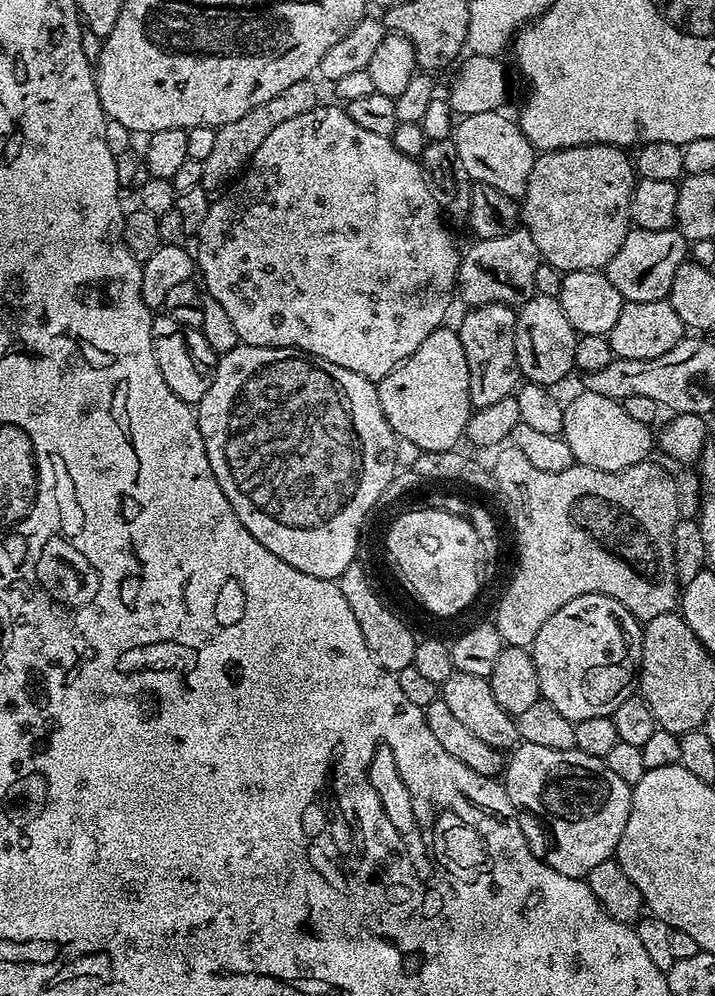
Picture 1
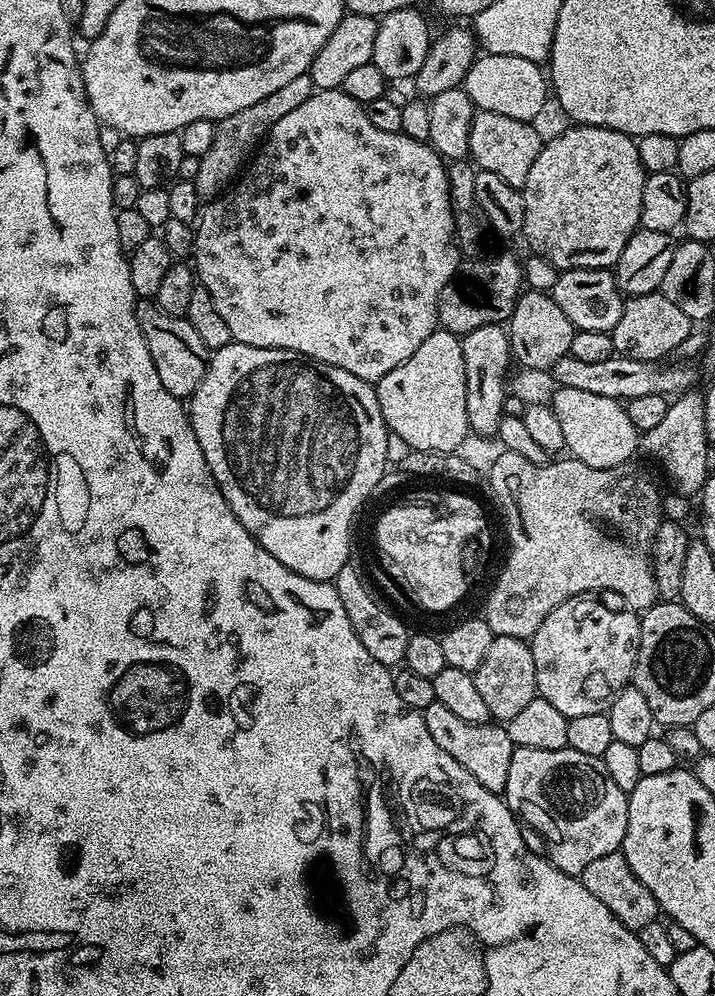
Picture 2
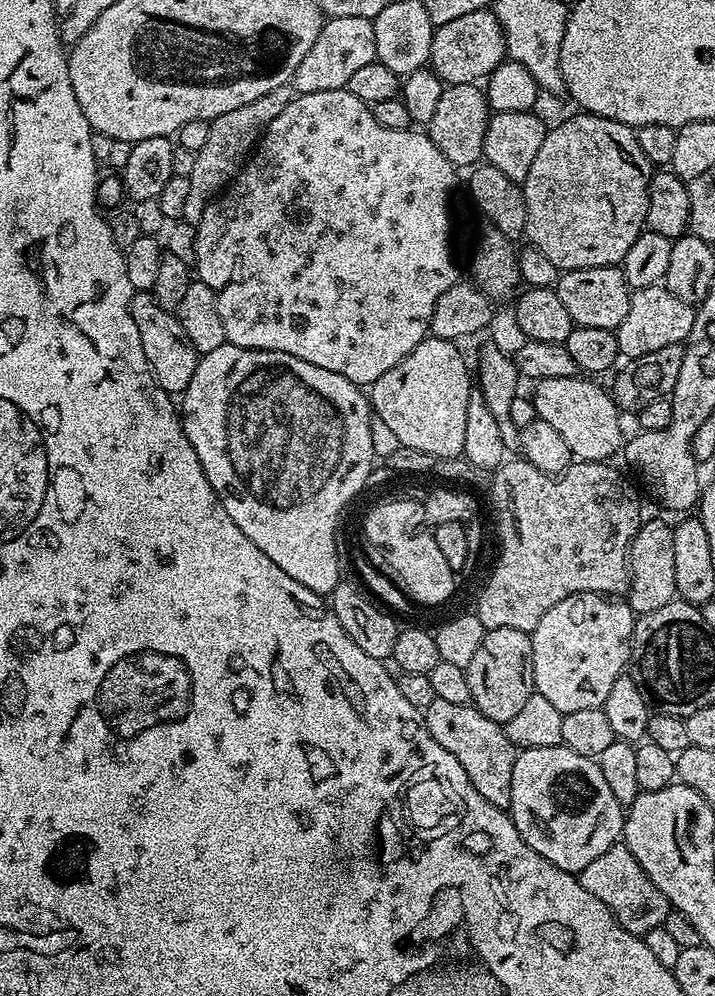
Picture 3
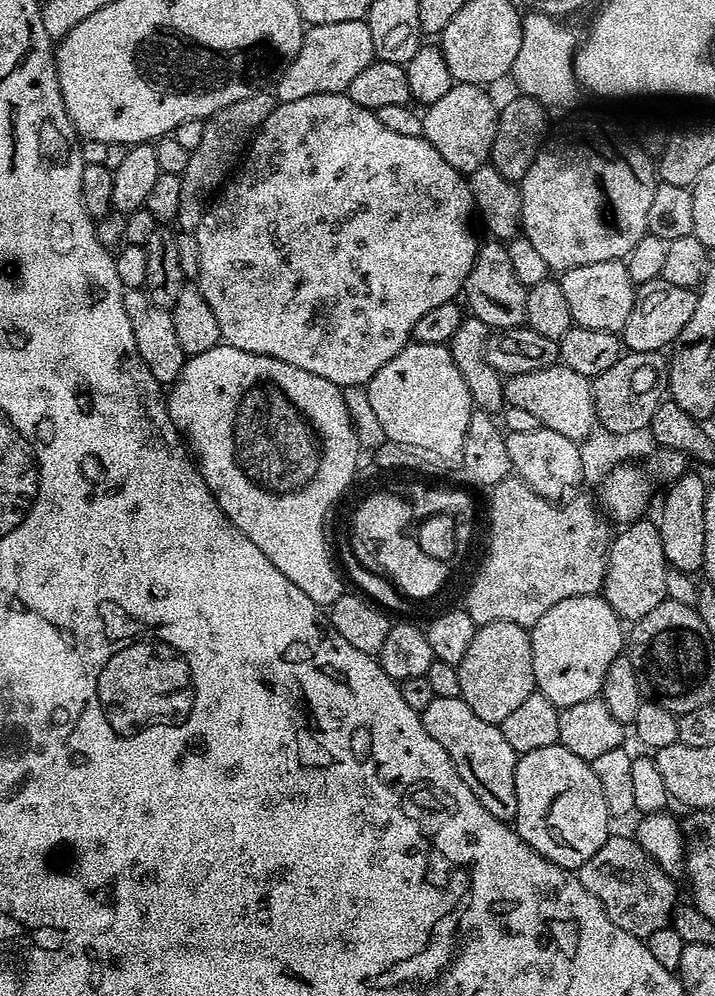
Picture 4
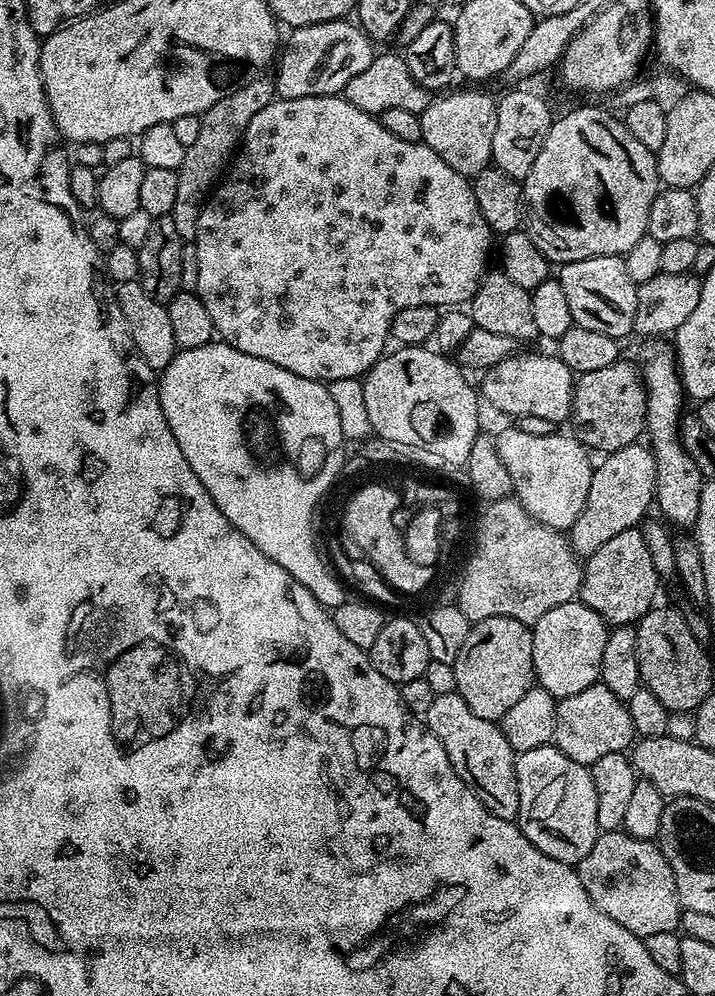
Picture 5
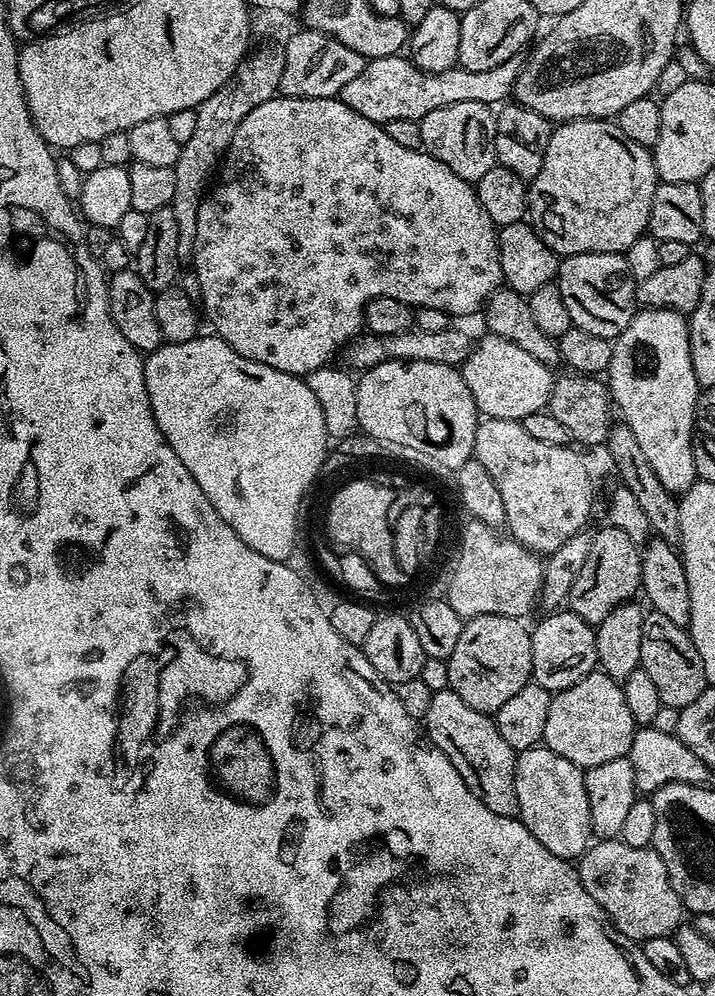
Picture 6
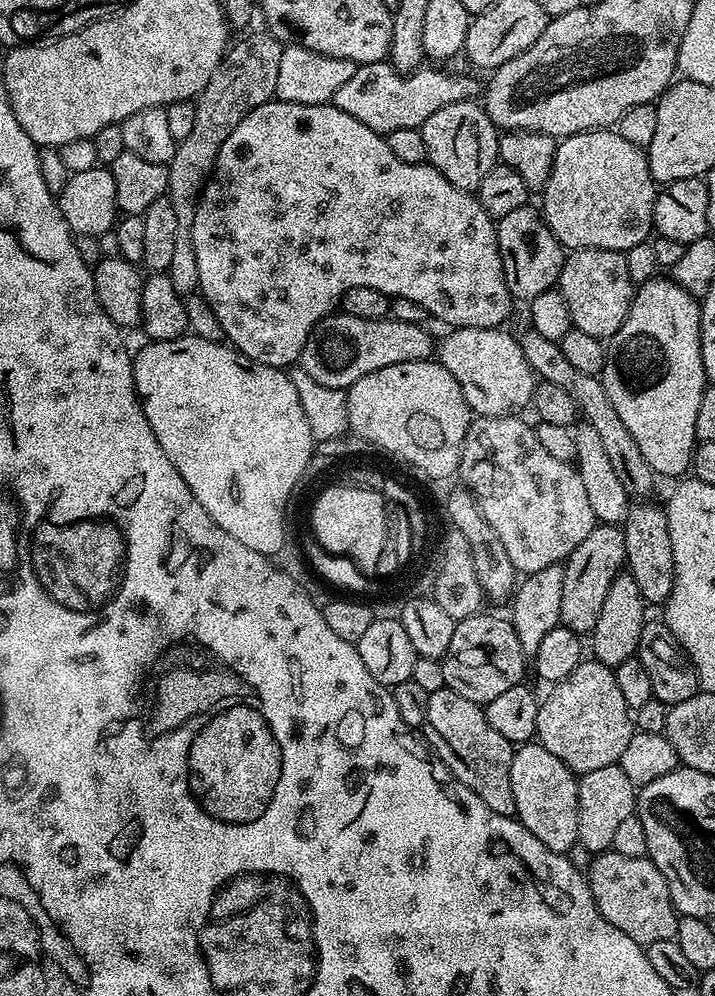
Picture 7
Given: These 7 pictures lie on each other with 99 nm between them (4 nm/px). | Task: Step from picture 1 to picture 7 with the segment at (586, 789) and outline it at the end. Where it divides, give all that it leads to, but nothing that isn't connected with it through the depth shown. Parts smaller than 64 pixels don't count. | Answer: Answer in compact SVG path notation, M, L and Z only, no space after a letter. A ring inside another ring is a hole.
M529 742L519 745L512 753L510 762L510 786L516 803L516 816L521 824L546 846L555 852L571 853L572 848L579 841L578 834L578 780L573 772L568 769L550 750L546 750L539 742Z

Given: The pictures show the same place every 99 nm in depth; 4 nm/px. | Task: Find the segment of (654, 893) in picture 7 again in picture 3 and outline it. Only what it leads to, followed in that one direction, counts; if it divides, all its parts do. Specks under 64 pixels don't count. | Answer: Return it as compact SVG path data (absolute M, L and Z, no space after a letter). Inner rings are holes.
M617 842L606 850L606 854L594 858L590 866L581 870L578 878L582 886L586 886L586 890L590 890L590 894L594 894L594 898L598 898L598 902L602 902L602 906L606 906L606 910L610 910L610 914L614 914L614 918L630 934L642 938L650 930L661 927L668 917L670 905L666 894L662 894L662 890L646 878L646 870L638 866L638 858L634 858L622 842Z

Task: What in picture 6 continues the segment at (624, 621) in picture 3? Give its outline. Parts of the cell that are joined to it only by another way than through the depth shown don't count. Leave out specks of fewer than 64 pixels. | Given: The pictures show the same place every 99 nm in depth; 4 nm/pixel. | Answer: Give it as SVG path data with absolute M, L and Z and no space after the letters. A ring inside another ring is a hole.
M567 610L549 612L543 618L531 629L532 680L555 694L574 686L574 682L586 678L597 667L596 629Z

